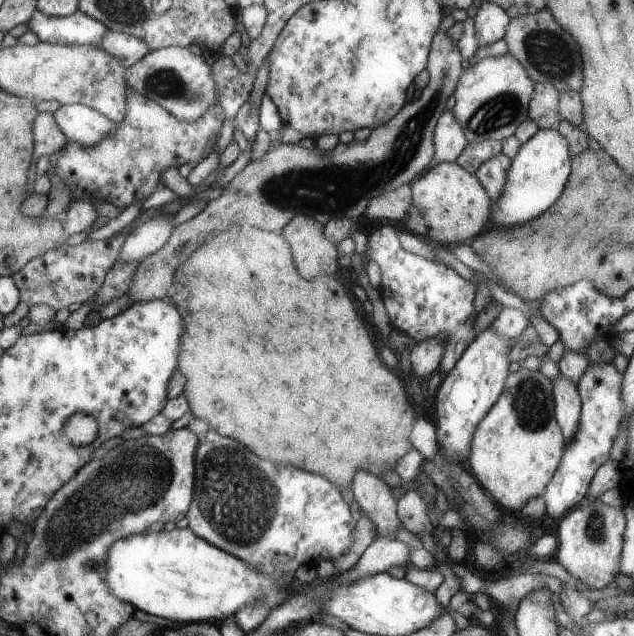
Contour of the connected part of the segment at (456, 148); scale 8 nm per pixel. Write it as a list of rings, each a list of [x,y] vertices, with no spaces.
[[[447,110],[447,113],[439,118],[434,130],[433,162],[455,162],[467,145],[469,140],[466,137],[466,129],[459,123],[454,112]]]

